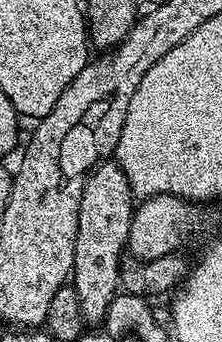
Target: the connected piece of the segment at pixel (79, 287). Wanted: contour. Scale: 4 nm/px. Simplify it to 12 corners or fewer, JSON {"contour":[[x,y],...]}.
{"contour":[[99,162],[80,198],[72,287],[98,326],[120,288],[135,197]]}

